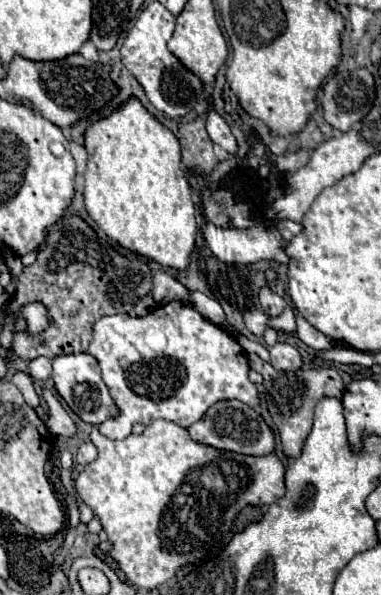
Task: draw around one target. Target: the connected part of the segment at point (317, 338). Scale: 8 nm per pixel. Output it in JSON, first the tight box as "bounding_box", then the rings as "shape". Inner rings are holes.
{"bounding_box":[293,306,333,350],"shape":[[[293,306],[293,310],[295,310],[295,320],[297,320],[297,336],[299,336],[307,346],[311,346],[313,350],[333,348],[333,344],[331,344],[331,340],[329,340],[327,336],[323,336],[319,330],[315,330],[315,328],[297,312],[295,306]]]}

